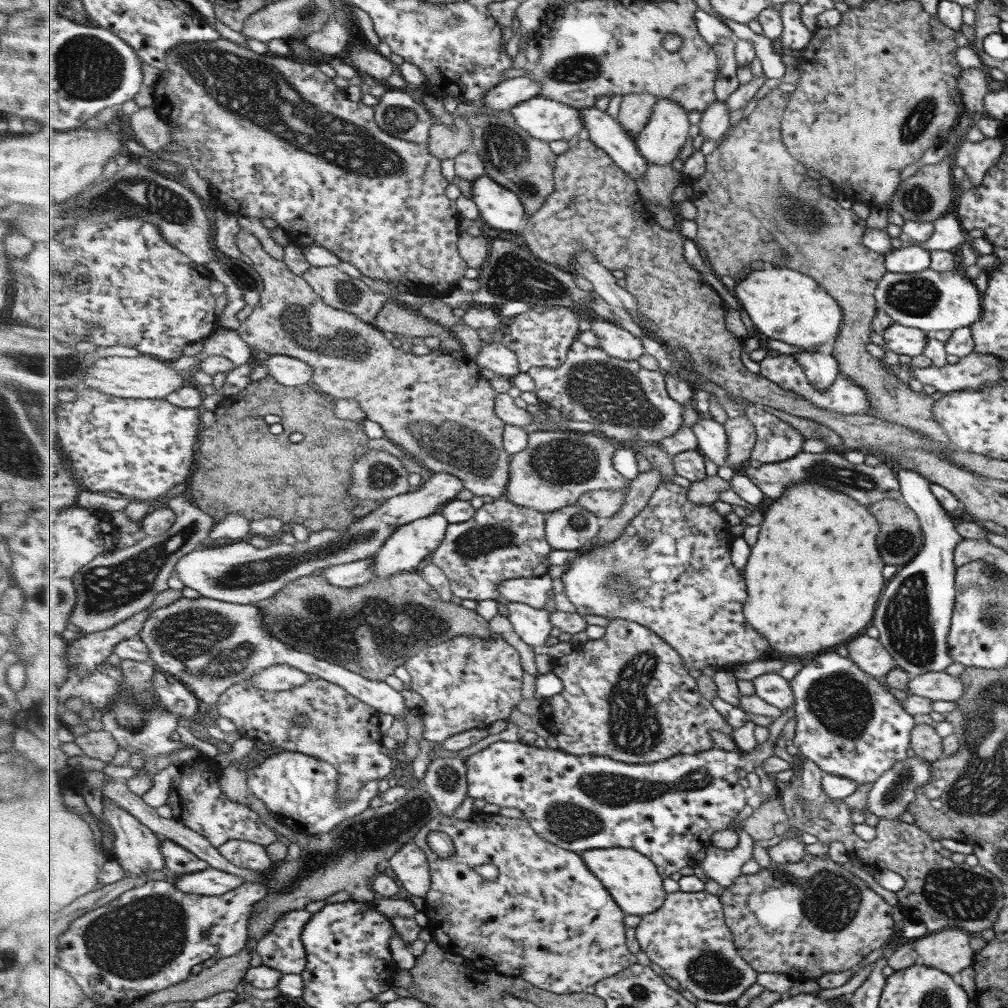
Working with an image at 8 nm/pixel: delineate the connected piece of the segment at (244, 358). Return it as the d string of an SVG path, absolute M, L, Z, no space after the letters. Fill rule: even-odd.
M218 327L210 337L203 341L202 346L203 350L197 355L183 355L174 361L168 361L167 365L175 371L185 371L193 368L194 364L200 364L208 356L224 356L232 360L236 368L254 362L255 350L245 342L235 327Z

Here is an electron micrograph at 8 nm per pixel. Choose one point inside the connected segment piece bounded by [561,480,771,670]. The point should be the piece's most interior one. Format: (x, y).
(683, 583)

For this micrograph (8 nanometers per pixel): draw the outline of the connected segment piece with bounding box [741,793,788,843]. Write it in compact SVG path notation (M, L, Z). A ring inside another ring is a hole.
M779 793L773 795L769 801L741 822L741 826L753 836L756 841L765 843L775 836L775 824L788 822L788 814L784 809Z

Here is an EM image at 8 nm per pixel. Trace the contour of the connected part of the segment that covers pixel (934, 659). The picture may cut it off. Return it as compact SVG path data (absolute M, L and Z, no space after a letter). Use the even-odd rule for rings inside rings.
M898 470L896 475L901 501L916 515L923 536L922 547L908 564L898 567L895 574L886 581L883 592L876 602L871 624L878 630L877 640L893 659L894 666L904 670L913 678L925 672L941 672L952 663L946 643L955 597L953 576L956 566L953 564L952 554L955 545L962 540L962 537L955 532L952 518L949 518L945 510L939 506L939 501L929 492L930 484L927 480L923 480L917 472L909 470Z

